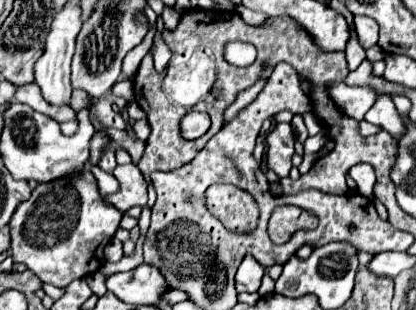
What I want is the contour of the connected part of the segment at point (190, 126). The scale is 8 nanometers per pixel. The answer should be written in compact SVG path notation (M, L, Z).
M191 111L183 121L181 121L181 135L185 139L197 139L199 135L203 135L209 129L209 115L207 113L199 113L199 111Z

